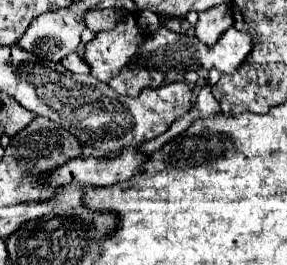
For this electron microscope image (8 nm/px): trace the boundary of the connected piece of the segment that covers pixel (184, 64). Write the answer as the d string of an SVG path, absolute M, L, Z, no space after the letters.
M160 26L154 34L150 34L142 42L142 46L138 46L136 56L132 58L130 66L132 68L152 68L152 70L164 72L166 74L164 82L182 82L186 72L200 70L200 68L206 68L206 70L216 68L222 74L232 74L236 70L236 66L240 66L240 62L244 62L244 58L250 54L250 50L252 50L252 40L248 38L248 34L236 30L234 26L230 30L226 30L220 36L220 40L212 46L202 44L198 38L178 34L178 32L172 32L164 26Z

